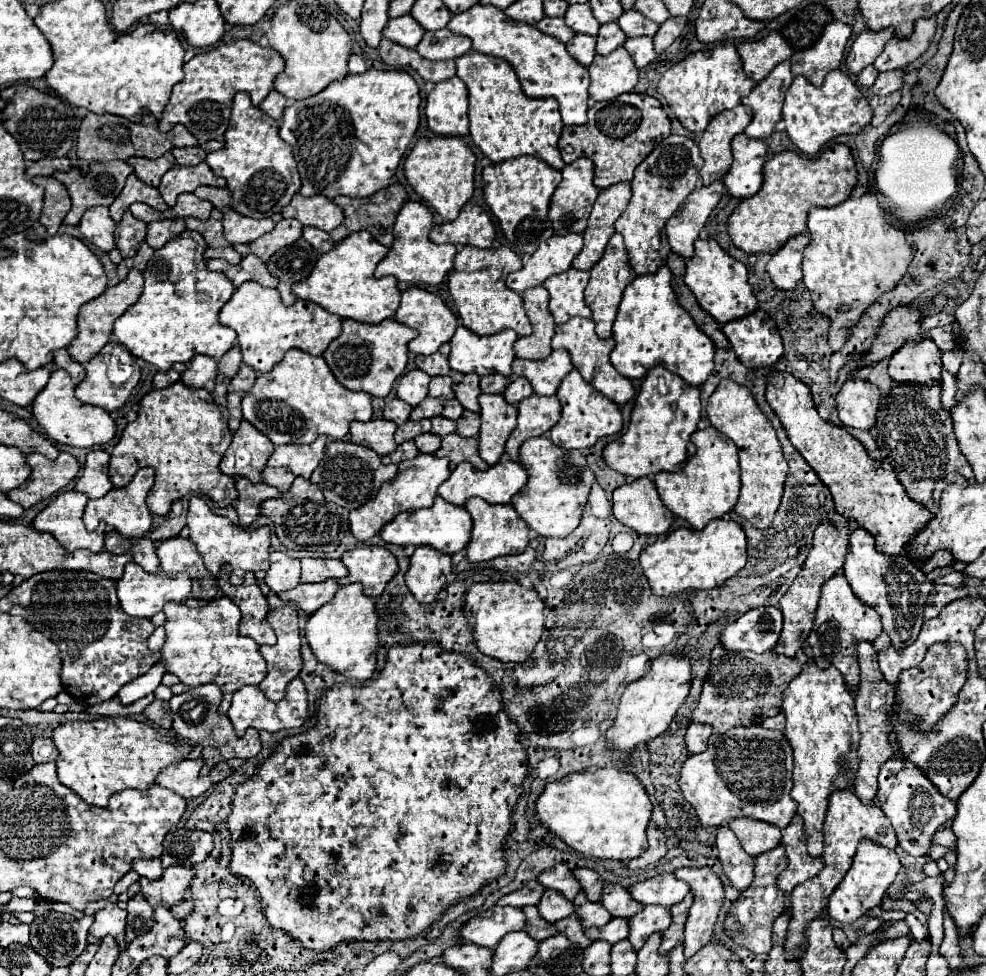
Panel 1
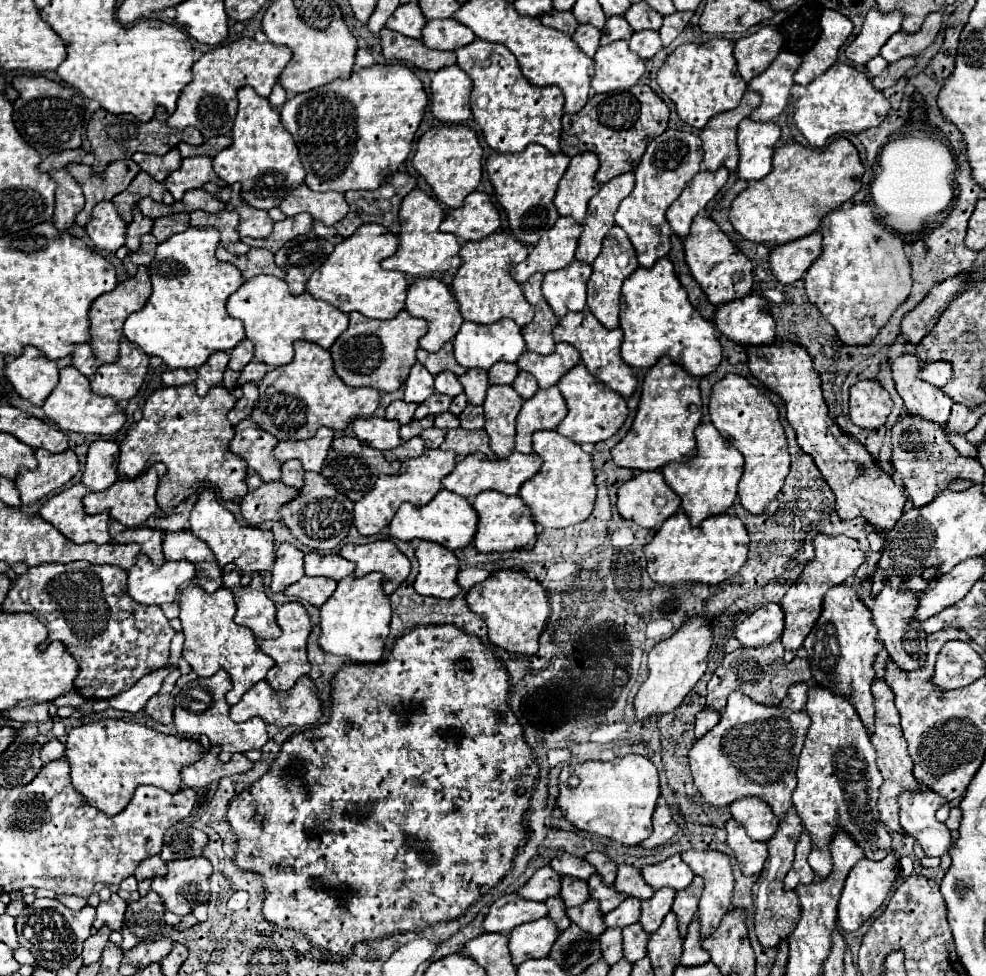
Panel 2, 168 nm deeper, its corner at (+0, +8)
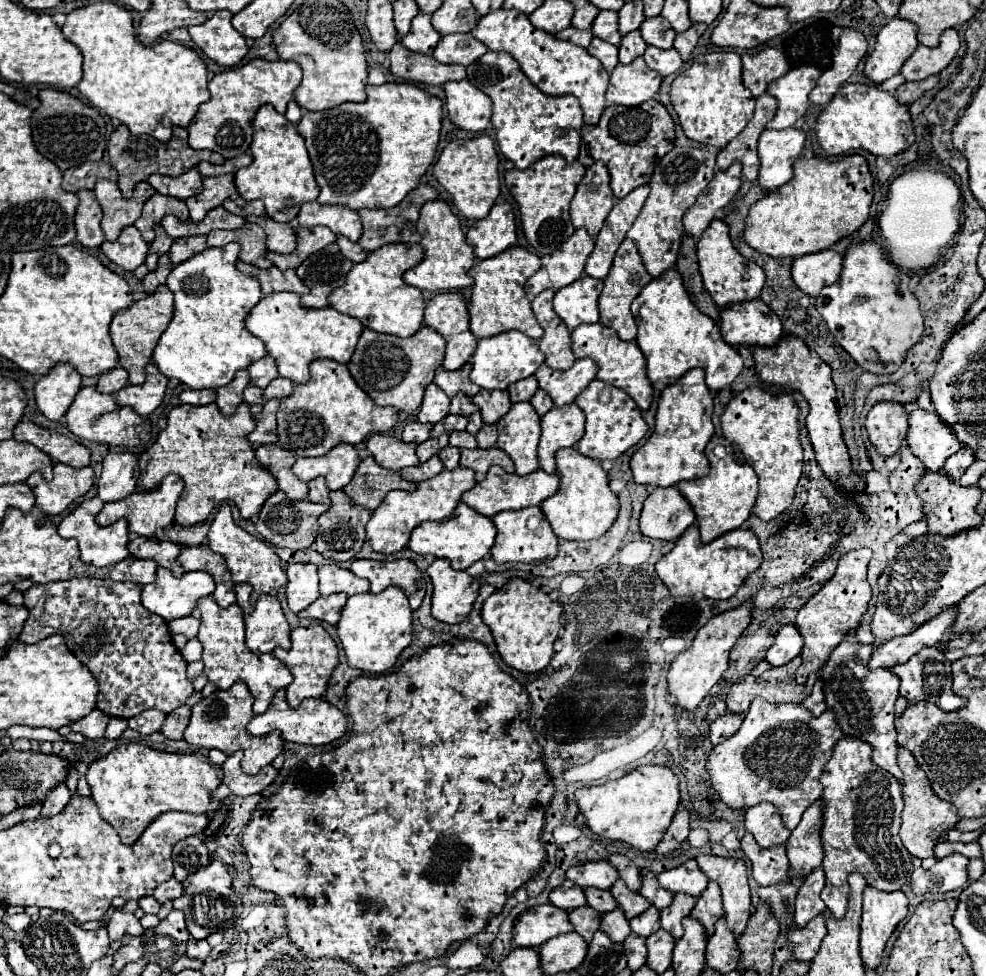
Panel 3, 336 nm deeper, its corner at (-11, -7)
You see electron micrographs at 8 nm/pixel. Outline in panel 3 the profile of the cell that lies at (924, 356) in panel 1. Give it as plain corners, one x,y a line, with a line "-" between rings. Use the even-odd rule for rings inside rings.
921,408
909,414
907,446
911,448
911,454
917,456
931,472
943,470
947,458
961,448
951,428
947,428
935,412

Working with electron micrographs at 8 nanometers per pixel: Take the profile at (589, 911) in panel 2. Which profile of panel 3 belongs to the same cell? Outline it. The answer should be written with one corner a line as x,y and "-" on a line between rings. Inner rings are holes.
621,908
613,910
613,912
607,912
601,920
601,930
609,934
609,938
613,942
623,942
629,934
631,934
631,928
629,928
629,920
625,918
625,912

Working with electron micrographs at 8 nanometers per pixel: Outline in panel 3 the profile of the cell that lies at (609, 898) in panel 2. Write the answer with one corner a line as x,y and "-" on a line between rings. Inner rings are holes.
617,880
617,882
613,884
611,894
617,898
619,908
625,910
625,916
629,916
629,920
635,918
635,916
639,916
639,914
643,914
643,912
651,906
649,900
645,900
639,892
631,892
631,890
625,886
623,880

